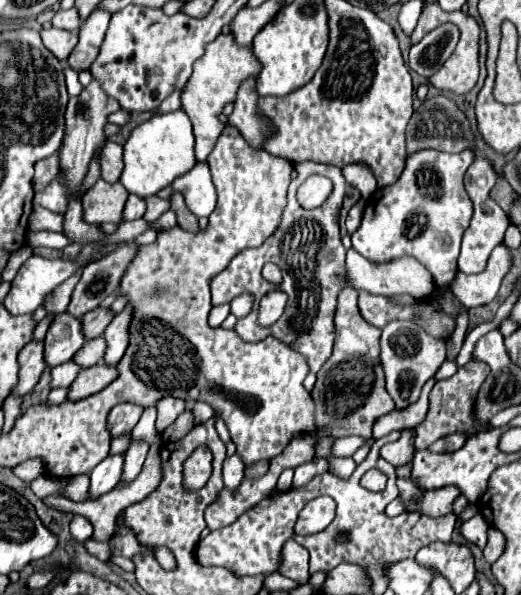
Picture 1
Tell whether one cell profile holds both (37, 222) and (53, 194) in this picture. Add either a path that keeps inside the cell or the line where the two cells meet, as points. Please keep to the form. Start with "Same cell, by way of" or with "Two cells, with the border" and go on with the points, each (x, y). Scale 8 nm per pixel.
Two cells, with the border (35, 206), (40, 206), (52, 212), (63, 214)

